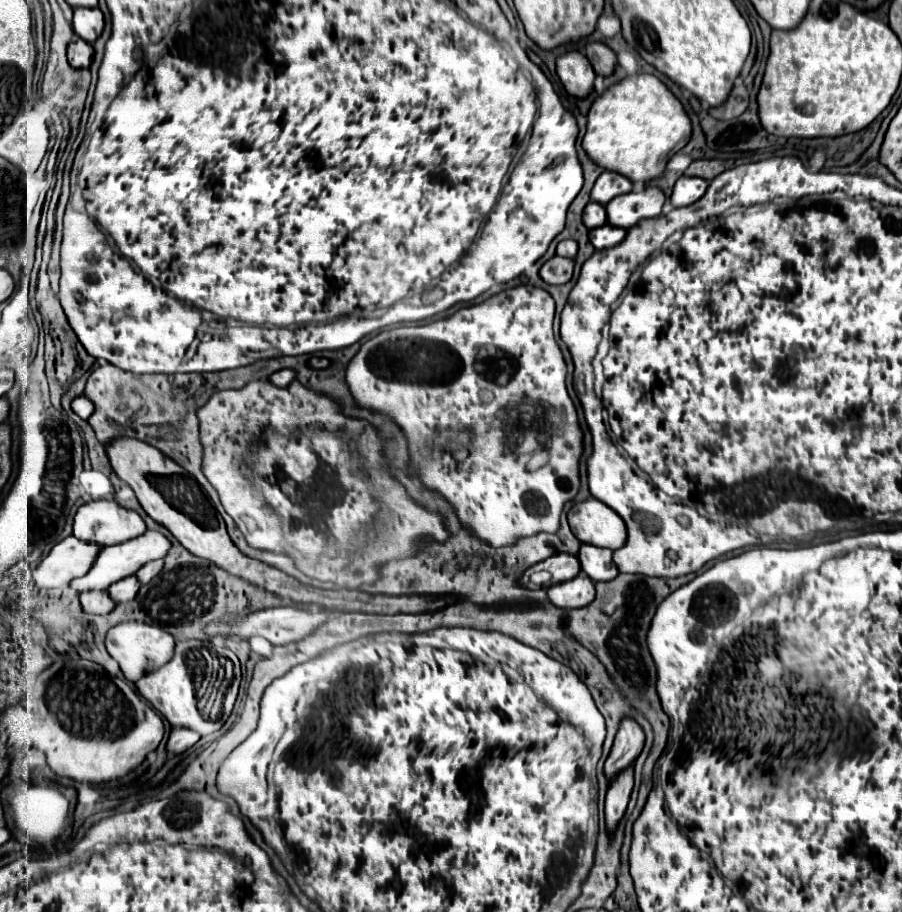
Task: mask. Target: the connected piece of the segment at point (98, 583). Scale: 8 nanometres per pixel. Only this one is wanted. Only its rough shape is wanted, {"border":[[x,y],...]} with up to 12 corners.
{"border":[[158,531],[104,547],[70,587],[108,589],[144,563],[166,557]]}

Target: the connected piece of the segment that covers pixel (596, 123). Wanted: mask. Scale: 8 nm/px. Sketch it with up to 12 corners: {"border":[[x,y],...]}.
{"border":[[626,77],[588,111],[582,141],[632,183],[662,177],[690,141],[682,103]]}

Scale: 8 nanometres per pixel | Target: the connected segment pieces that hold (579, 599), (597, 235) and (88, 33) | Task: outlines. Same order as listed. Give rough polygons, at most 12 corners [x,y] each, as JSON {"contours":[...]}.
{"contours":[[[584,573],[548,589],[548,601],[566,611],[594,601]],[[608,223],[590,231],[596,249],[614,247],[624,229]],[[74,9],[74,31],[94,43],[104,29],[96,9]]]}

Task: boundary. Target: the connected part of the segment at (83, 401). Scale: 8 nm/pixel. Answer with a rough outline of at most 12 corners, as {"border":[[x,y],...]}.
{"border":[[86,395],[72,401],[72,409],[82,419],[94,413],[94,403]]}

